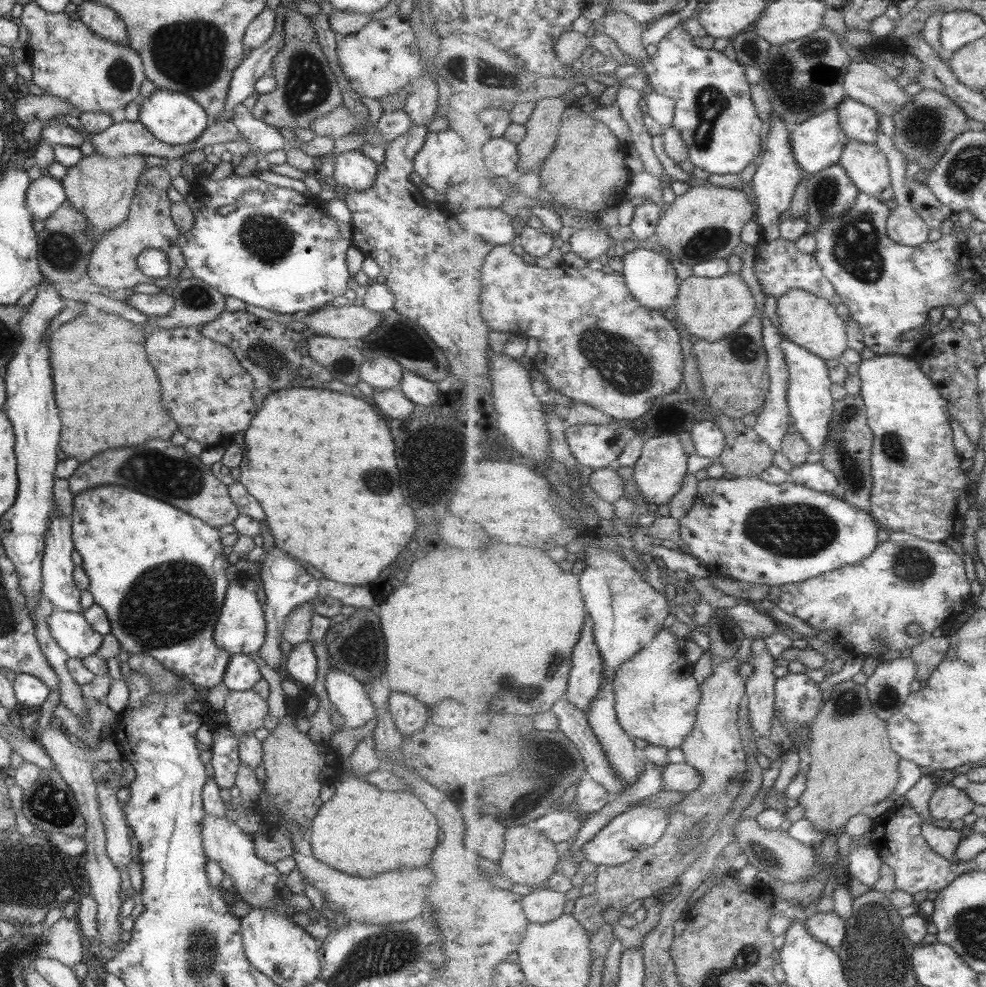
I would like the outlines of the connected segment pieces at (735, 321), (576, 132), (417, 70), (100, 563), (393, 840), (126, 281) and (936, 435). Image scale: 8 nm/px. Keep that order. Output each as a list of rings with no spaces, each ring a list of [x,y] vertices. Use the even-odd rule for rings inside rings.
[[[739,273],[715,278],[693,274],[680,284],[675,309],[691,336],[715,342],[747,324],[757,312],[757,300]]]
[[[575,104],[563,113],[560,135],[552,153],[544,160],[540,169],[540,179],[545,190],[557,202],[578,211],[587,211],[591,217],[597,212],[605,211],[610,207],[617,207],[621,200],[621,192],[625,192],[629,184],[629,170],[625,166],[625,154],[619,148],[621,142],[615,140],[605,122],[591,117],[592,112],[581,112]]]
[[[397,15],[370,20],[357,32],[336,36],[336,58],[352,89],[359,96],[375,99],[403,88],[421,75],[423,67],[410,23]]]
[[[103,485],[90,488],[79,492],[77,496],[73,496],[72,513],[70,516],[71,541],[74,550],[79,553],[81,564],[80,567],[88,578],[88,591],[92,594],[92,599],[97,606],[100,606],[106,614],[110,633],[117,639],[120,650],[131,654],[144,654],[154,658],[163,668],[170,670],[175,677],[187,679],[191,683],[205,690],[210,689],[221,682],[223,678],[224,668],[229,660],[230,654],[217,648],[213,644],[212,634],[222,604],[224,603],[223,592],[226,590],[215,590],[215,572],[211,569],[211,564],[215,560],[215,556],[221,552],[220,538],[218,528],[211,528],[197,517],[191,516],[189,513],[183,512],[181,509],[175,508],[165,501],[143,496],[139,492],[128,488],[121,488],[115,485]]]
[[[342,773],[333,776],[332,783],[335,791],[318,808],[307,835],[317,860],[351,876],[375,876],[397,866],[417,868],[429,862],[429,854],[437,844],[437,824],[415,795],[381,792],[363,779]]]
[[[145,167],[141,170],[126,217],[107,232],[102,232],[90,251],[86,273],[90,282],[97,285],[99,289],[120,294],[123,289],[132,288],[135,284],[154,284],[160,289],[167,286],[169,279],[155,280],[139,272],[136,258],[147,248],[164,252],[169,263],[167,278],[173,276],[179,280],[178,274],[185,266],[177,242],[179,232],[172,221],[169,210],[171,202],[166,194],[171,180],[169,172],[163,167]]]
[[[877,355],[871,359],[862,361],[859,364],[859,374],[862,380],[862,392],[861,396],[866,405],[868,424],[874,433],[874,442],[872,447],[871,465],[872,465],[872,476],[875,482],[871,491],[871,508],[870,513],[875,517],[878,524],[881,526],[888,526],[893,531],[897,532],[908,532],[914,536],[920,537],[921,539],[929,540],[932,542],[944,542],[947,538],[953,538],[955,534],[955,522],[957,522],[957,516],[959,516],[959,502],[957,502],[957,494],[955,492],[967,492],[970,490],[969,476],[967,472],[961,468],[963,466],[962,457],[955,452],[955,444],[953,444],[953,430],[949,426],[949,402],[941,395],[940,389],[933,384],[930,376],[922,371],[920,364],[916,361],[915,357],[909,359],[907,355]]]

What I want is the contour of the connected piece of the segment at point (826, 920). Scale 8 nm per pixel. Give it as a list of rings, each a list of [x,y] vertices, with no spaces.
[[[833,910],[829,913],[817,913],[806,921],[807,929],[817,938],[833,950],[840,950],[846,938],[846,920],[843,920]]]

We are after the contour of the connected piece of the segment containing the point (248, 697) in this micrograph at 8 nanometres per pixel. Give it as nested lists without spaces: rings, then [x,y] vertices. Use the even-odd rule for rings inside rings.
[[[249,690],[229,691],[225,696],[223,708],[227,727],[236,736],[237,740],[246,732],[263,727],[263,716],[267,714],[266,700],[257,693]]]

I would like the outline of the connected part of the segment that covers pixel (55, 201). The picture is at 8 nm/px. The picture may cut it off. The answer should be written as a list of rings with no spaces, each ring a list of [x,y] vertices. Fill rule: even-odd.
[[[41,175],[37,180],[29,181],[25,206],[31,221],[49,218],[64,201],[66,199],[60,180]]]

